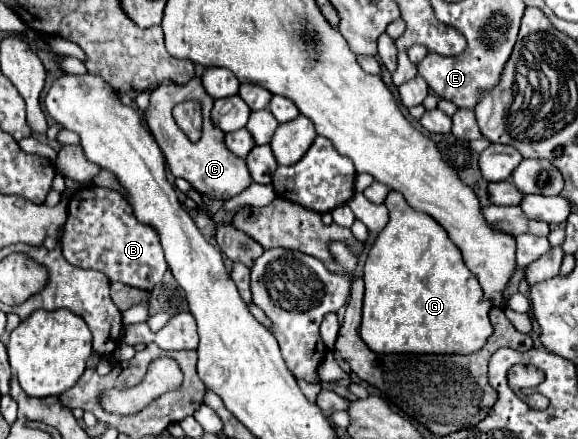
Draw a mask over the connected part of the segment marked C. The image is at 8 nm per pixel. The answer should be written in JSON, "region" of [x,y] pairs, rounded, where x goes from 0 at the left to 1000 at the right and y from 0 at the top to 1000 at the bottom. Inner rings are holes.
{"region":[[[332,175],[332,185],[325,185],[322,194],[280,189],[280,194],[263,203],[260,244],[249,253],[249,271],[256,276],[256,294],[266,303],[273,330],[280,335],[284,358],[287,358],[287,376],[301,403],[322,408],[343,440],[360,444],[367,453],[398,453],[398,449],[419,440],[436,417],[436,403],[426,385],[422,362],[405,358],[405,349],[398,349],[391,339],[388,303],[367,285],[367,276],[363,276],[367,235],[370,235],[370,226],[353,207],[346,175]],[[325,226],[343,230],[349,239],[353,285],[349,285],[349,317],[343,326],[329,326],[329,317],[308,294],[308,285],[298,267],[301,239],[325,230]]]}

